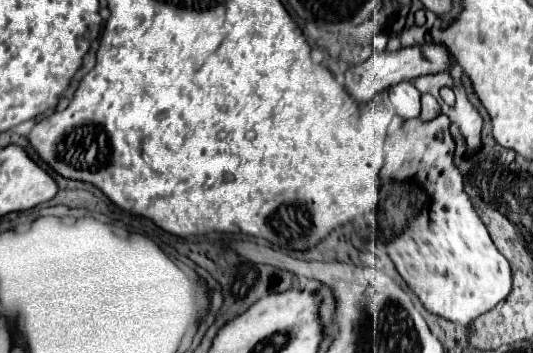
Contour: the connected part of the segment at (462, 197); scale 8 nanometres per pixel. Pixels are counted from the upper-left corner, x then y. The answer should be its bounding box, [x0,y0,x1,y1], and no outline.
[382,114,512,328]

